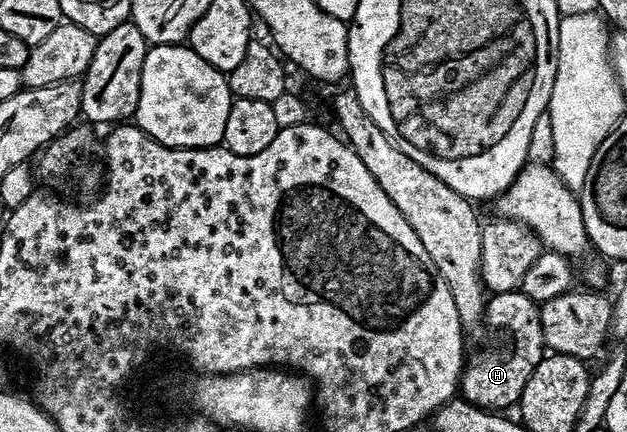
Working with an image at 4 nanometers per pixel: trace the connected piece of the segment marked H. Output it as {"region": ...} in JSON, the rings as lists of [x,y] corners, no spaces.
{"region":[[[520,288],[502,294],[493,294],[485,305],[484,325],[501,326],[501,339],[497,346],[477,350],[468,355],[461,371],[460,397],[472,406],[494,412],[508,411],[508,406],[516,407],[521,400],[531,372],[545,357],[545,337],[541,323],[541,307],[531,300]]]}

